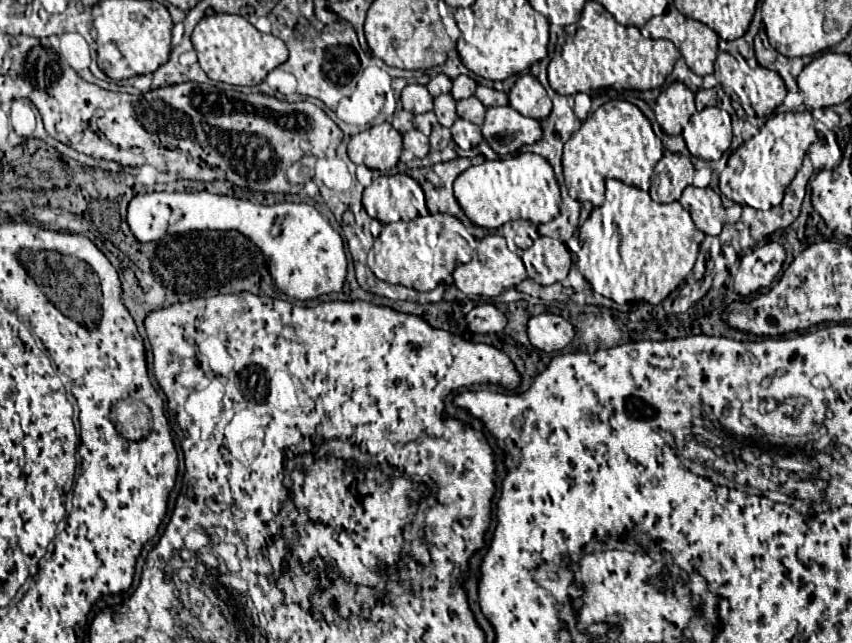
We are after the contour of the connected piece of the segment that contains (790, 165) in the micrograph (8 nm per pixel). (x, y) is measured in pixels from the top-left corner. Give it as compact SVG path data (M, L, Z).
M801 111L801 113L777 113L771 119L767 119L767 123L759 129L759 133L749 139L747 143L743 143L727 161L727 167L723 169L723 173L719 175L719 189L725 197L729 197L731 201L739 203L739 205L749 205L753 209L771 209L775 205L781 203L783 193L787 189L787 185L793 181L793 177L797 175L797 171L801 169L803 157L809 149L811 143L819 140L818 133L815 131L815 121L811 117L809 111Z

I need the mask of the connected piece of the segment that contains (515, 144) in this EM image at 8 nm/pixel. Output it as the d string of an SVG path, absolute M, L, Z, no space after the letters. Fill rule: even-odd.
M489 107L483 123L483 137L489 147L501 155L513 155L523 145L537 143L543 131L537 119L525 117L513 107Z

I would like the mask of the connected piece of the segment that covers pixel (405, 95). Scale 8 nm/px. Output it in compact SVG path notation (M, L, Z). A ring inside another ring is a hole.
M407 85L403 91L401 91L401 105L405 111L411 111L411 113L427 113L433 109L433 97L429 95L427 87L423 85Z

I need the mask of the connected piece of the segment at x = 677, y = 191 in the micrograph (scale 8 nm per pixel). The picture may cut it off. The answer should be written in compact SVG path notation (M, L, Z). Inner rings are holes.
M665 151L663 159L657 163L654 170L658 172L657 193L661 203L679 200L683 189L693 183L695 167L693 167L691 159L681 153Z

